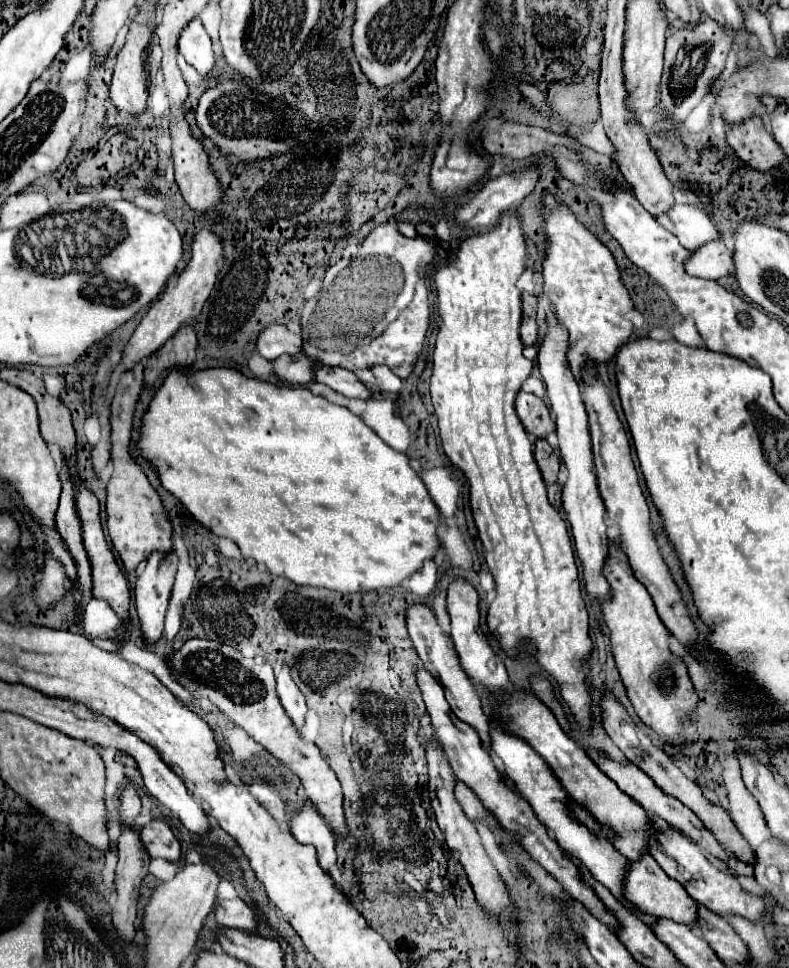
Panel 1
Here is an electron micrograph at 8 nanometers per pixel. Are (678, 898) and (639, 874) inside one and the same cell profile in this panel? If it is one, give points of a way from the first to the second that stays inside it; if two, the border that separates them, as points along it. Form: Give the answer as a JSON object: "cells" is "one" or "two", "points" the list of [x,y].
{"cells":"one","points":[[660,882]]}

